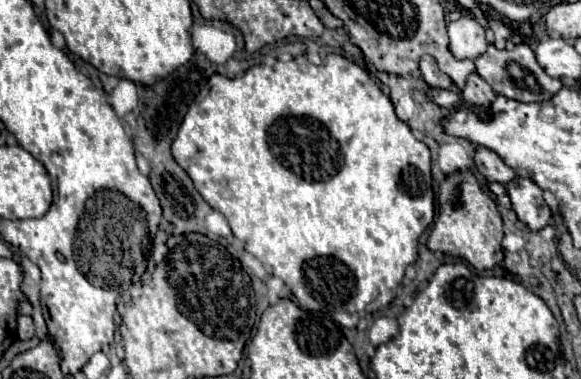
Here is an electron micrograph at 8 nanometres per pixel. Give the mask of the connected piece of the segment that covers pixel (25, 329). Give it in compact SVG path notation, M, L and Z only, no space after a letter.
M18 316L18 338L30 340L34 336L34 322L30 316Z

